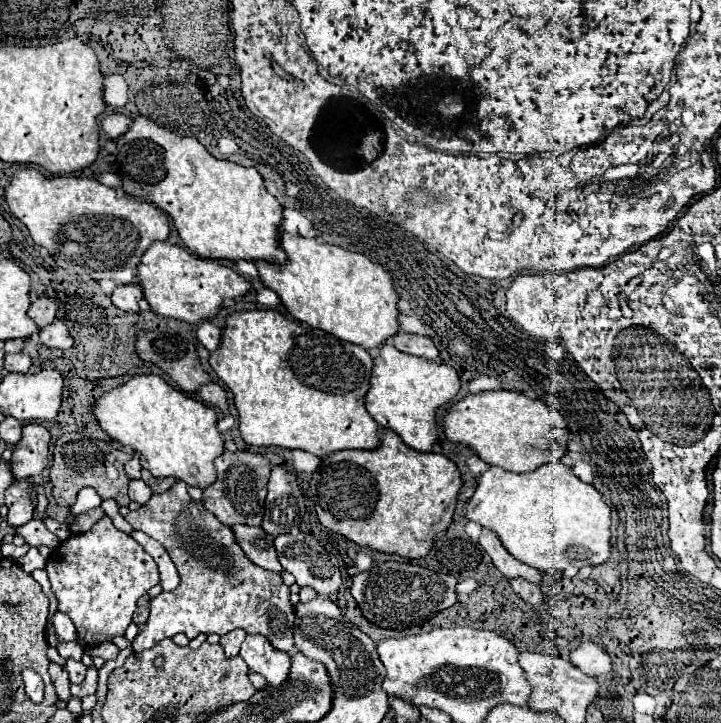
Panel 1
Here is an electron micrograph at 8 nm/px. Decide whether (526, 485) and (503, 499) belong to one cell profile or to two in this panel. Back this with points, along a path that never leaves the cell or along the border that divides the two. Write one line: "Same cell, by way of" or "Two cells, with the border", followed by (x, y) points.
Same cell, by way of (517, 497)

